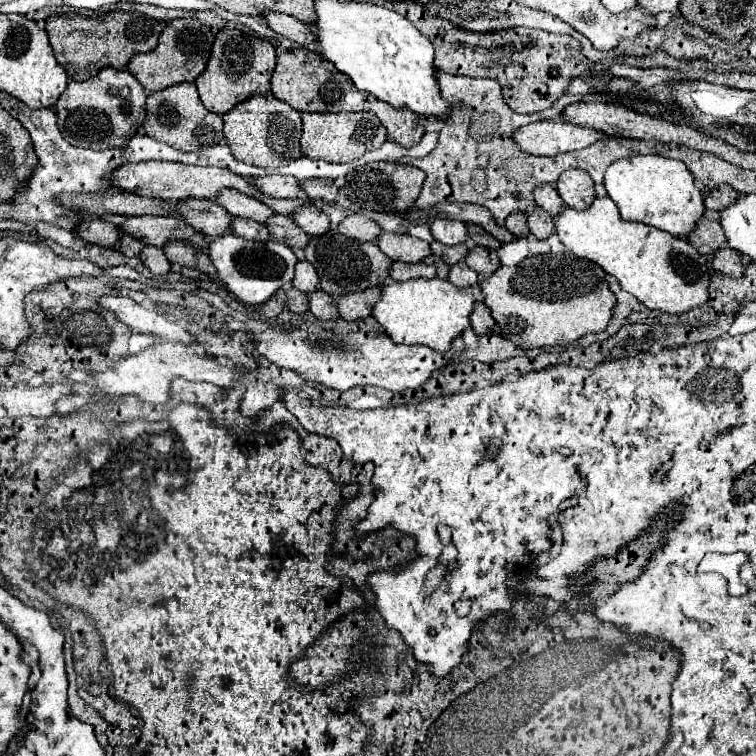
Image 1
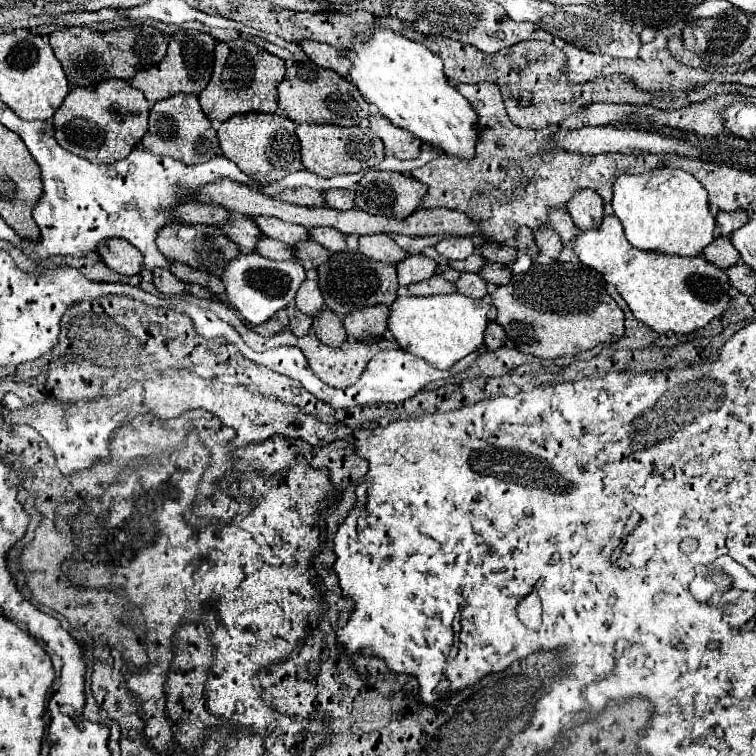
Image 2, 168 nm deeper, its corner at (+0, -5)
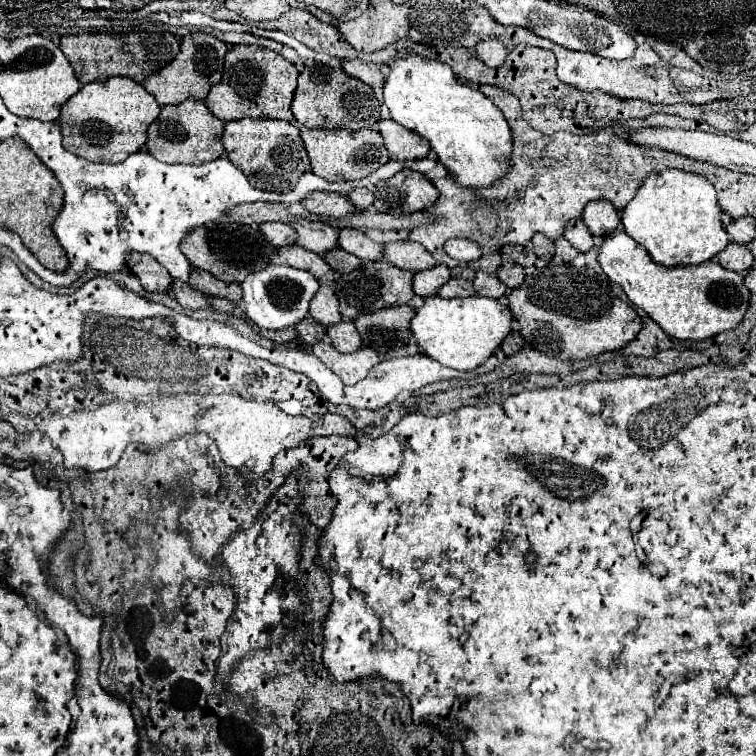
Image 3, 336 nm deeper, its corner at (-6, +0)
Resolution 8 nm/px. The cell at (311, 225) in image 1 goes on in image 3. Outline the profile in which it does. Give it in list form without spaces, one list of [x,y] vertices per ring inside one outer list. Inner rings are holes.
[[[345,227],[339,231],[339,247],[343,247],[347,253],[357,255],[359,259],[367,261],[381,261],[383,259],[383,245],[371,241],[361,229]]]

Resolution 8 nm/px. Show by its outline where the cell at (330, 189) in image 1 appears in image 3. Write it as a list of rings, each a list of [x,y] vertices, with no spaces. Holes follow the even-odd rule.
[[[355,189],[353,193],[349,193],[347,195],[347,199],[359,209],[359,211],[365,211],[365,209],[369,209],[371,205],[373,205],[373,193],[371,191],[367,191],[367,189]]]

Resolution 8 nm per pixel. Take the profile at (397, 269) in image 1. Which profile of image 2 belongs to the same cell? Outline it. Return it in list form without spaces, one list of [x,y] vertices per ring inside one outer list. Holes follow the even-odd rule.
[[[435,274],[431,276],[429,280],[423,280],[419,284],[411,284],[407,286],[407,290],[413,294],[413,296],[431,296],[431,294],[449,294],[449,292],[455,292],[453,284],[449,284],[443,276]]]

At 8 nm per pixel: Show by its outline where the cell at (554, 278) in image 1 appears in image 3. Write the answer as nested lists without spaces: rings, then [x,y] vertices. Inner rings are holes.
[[[559,265],[559,267],[547,267],[537,269],[531,275],[525,277],[523,285],[513,289],[509,295],[509,309],[513,311],[523,339],[537,351],[543,351],[545,355],[553,355],[555,359],[587,359],[597,357],[605,351],[617,351],[625,347],[629,341],[635,339],[635,335],[641,329],[641,317],[633,307],[623,303],[613,291],[607,279],[599,277],[591,269],[577,269],[573,265]]]

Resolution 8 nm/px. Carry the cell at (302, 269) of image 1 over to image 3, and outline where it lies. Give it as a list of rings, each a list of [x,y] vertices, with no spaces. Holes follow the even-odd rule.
[[[327,285],[319,287],[319,291],[315,293],[315,297],[311,301],[309,315],[315,321],[319,321],[321,325],[325,325],[325,327],[343,321],[343,317],[339,313],[339,301],[337,301],[337,297],[335,297],[331,287],[327,287]]]

